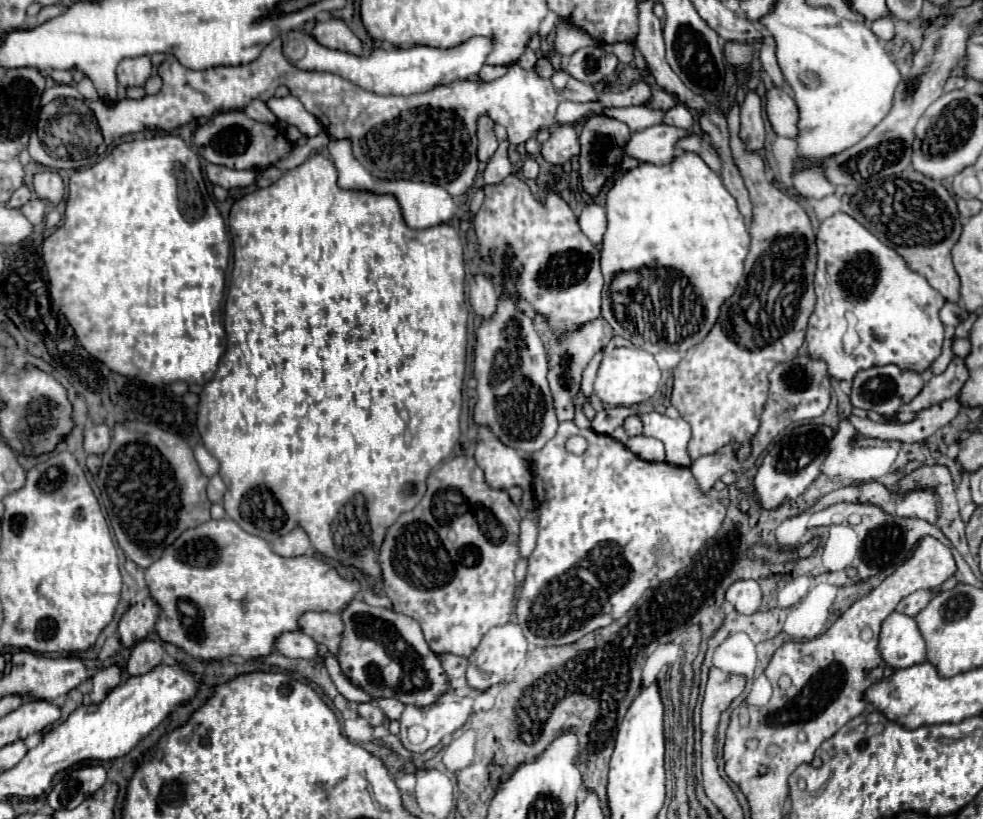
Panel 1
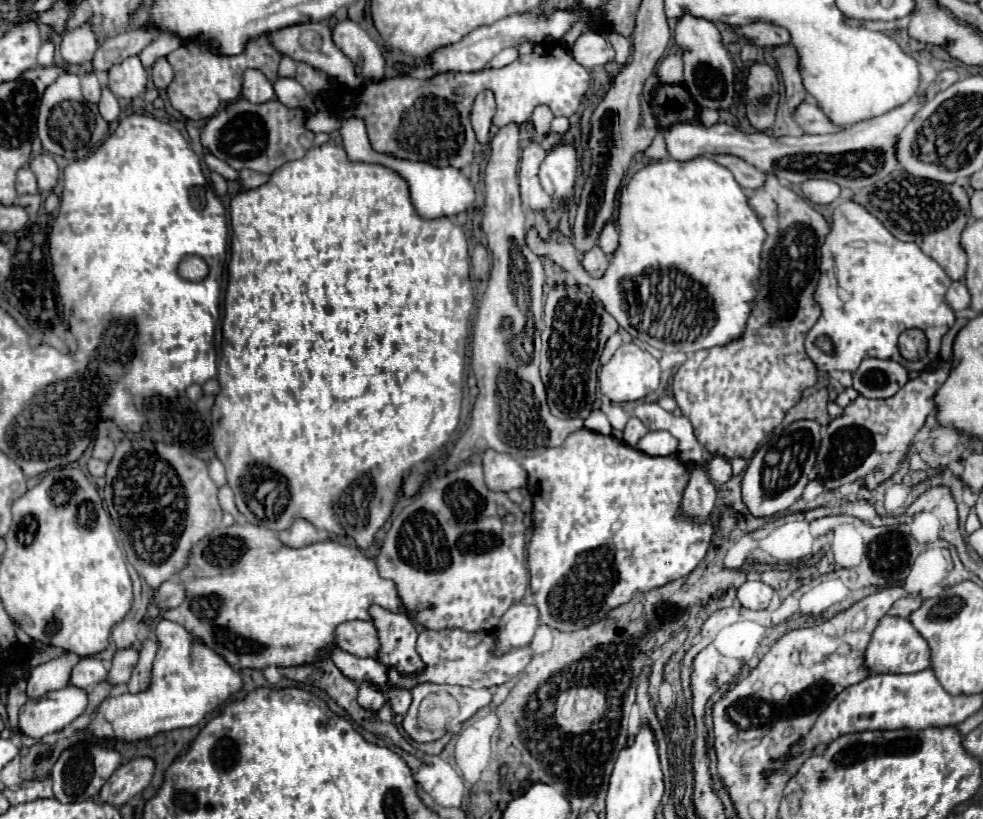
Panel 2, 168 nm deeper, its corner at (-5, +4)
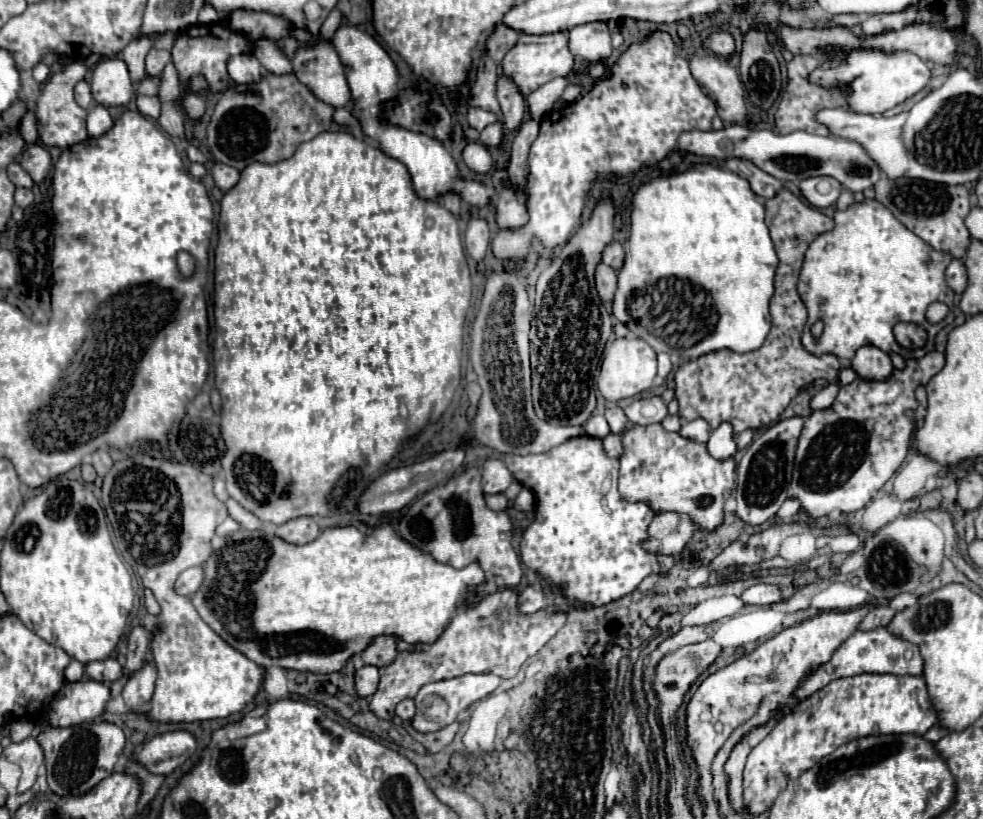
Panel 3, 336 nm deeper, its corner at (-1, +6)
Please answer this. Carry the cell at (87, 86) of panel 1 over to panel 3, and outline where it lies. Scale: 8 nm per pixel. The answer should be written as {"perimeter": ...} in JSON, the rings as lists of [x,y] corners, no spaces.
{"perimeter":[[[78,82],[78,86],[74,86],[74,98],[78,102],[78,106],[82,106],[84,110],[88,110],[92,106],[92,92],[90,92],[90,84],[88,82]]]}

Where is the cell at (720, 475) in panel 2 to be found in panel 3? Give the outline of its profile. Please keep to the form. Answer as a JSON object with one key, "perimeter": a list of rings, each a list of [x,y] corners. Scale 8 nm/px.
{"perimeter":[[[722,422],[716,430],[712,430],[708,440],[708,452],[716,460],[726,460],[736,454],[736,434],[728,422]]]}

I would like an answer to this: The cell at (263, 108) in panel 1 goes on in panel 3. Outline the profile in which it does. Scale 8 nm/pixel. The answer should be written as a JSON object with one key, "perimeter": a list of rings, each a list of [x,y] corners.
{"perimeter":[[[238,54],[228,62],[228,74],[236,84],[250,84],[262,78],[262,66],[254,54]]]}

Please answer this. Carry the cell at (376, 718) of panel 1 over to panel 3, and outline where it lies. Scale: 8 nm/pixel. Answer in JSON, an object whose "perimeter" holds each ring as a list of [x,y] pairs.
{"perimeter":[[[364,666],[356,672],[356,690],[360,696],[372,696],[378,688],[378,668],[376,666]]]}

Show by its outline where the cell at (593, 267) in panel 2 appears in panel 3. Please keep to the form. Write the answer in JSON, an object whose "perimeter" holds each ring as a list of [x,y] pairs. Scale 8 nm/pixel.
{"perimeter":[[[598,264],[598,268],[596,268],[596,290],[604,302],[612,302],[616,286],[618,286],[616,272],[606,264]]]}

